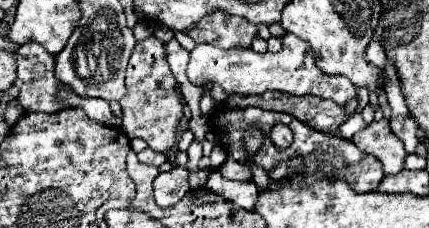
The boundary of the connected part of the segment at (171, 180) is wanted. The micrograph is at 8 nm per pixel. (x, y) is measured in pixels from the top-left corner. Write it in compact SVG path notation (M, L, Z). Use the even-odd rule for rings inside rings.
M175 166L167 172L161 172L155 178L153 188L155 188L155 202L159 208L169 208L187 194L187 190L189 190L187 176L189 176L189 172L185 168Z

